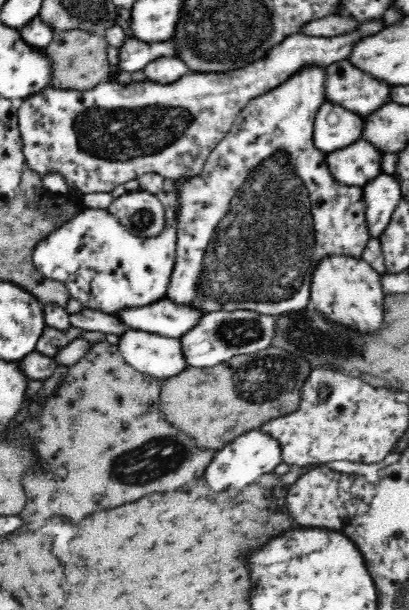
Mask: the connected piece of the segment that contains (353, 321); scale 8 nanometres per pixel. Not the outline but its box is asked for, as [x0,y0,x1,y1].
[310,256,386,334]

